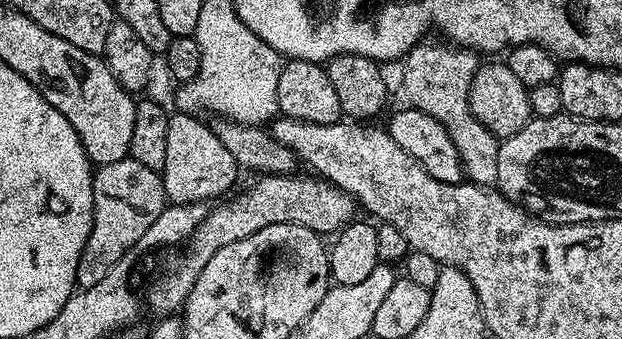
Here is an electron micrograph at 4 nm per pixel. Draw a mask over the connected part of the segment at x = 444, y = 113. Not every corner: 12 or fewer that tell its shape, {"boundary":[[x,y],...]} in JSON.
{"boundary":[[446,41],[402,59],[402,97],[433,116],[466,181],[495,186],[495,137],[469,108],[481,58]]}

